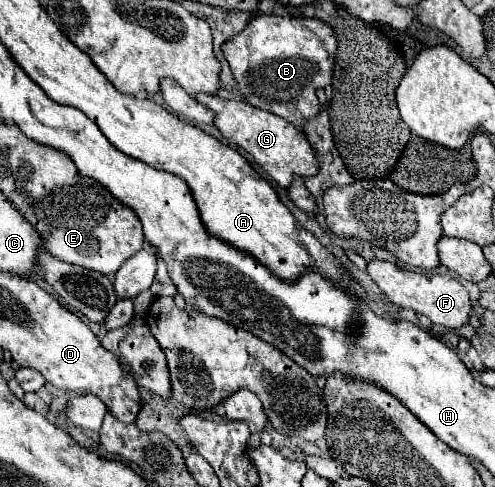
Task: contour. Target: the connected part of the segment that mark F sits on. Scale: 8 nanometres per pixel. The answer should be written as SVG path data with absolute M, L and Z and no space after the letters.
M373 260L371 264L367 264L367 274L387 294L389 302L393 302L399 308L411 308L417 314L425 314L433 324L439 324L445 328L461 328L469 324L471 310L473 310L471 298L465 292L465 288L451 276L443 276L443 274L425 276L425 274L409 272L399 268L397 264L381 262L381 260Z

